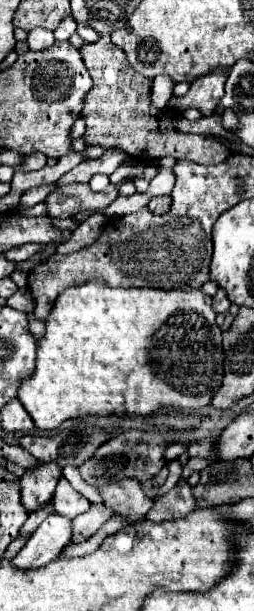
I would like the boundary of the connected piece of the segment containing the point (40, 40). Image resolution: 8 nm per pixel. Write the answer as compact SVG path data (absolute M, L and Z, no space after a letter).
M34 28L28 32L28 40L26 40L30 50L46 50L54 44L54 34L52 30L44 30L44 28Z

